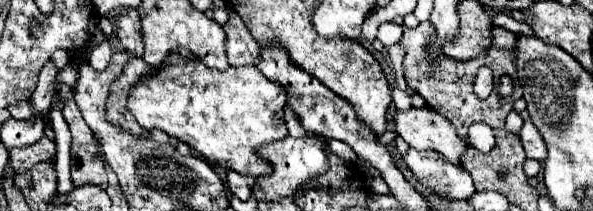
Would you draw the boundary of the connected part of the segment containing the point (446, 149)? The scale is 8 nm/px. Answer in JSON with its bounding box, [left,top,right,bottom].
[390,106,466,164]

